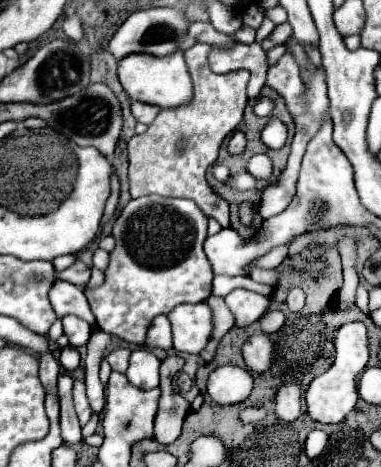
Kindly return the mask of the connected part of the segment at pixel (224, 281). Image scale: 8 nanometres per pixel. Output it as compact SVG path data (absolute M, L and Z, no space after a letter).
M216 275L214 277L214 287L212 287L212 295L220 295L226 297L232 289L244 288L262 294L266 297L273 292L273 287L253 281L250 276L234 276Z

